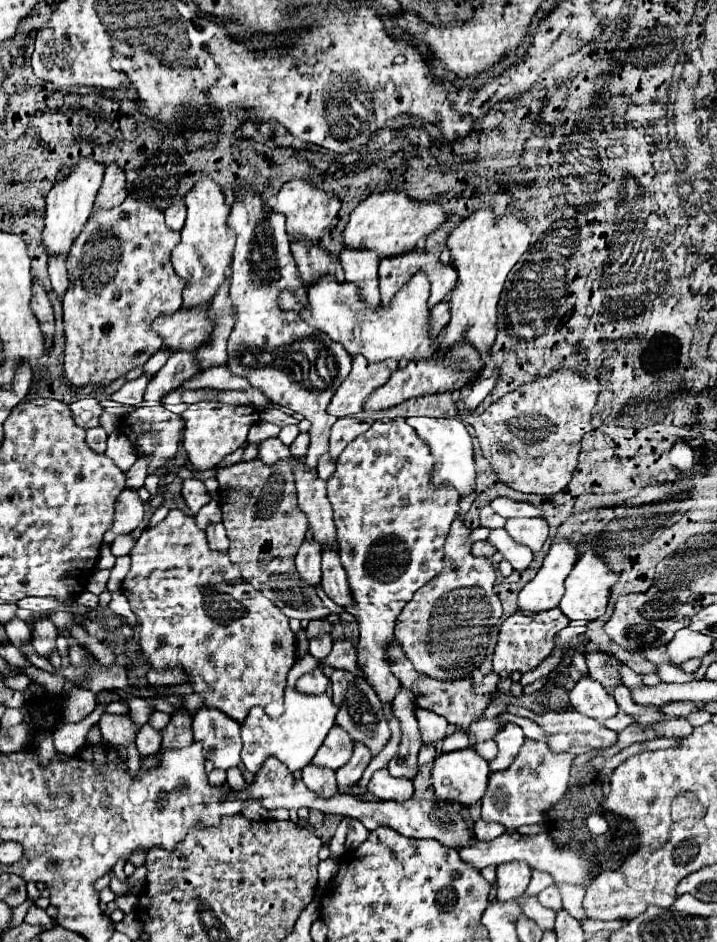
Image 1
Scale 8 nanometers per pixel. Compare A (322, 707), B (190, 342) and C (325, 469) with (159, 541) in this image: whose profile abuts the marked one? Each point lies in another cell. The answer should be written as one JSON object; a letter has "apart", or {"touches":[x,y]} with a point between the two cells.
{"A":{"touches":[265,712]},"B":"apart","C":"apart"}

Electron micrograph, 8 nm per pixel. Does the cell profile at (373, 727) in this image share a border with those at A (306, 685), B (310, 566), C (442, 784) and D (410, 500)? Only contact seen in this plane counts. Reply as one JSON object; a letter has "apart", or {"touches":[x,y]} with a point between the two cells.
{"A":{"touches":[326,676]},"B":"apart","C":"apart","D":{"touches":[373,688]}}

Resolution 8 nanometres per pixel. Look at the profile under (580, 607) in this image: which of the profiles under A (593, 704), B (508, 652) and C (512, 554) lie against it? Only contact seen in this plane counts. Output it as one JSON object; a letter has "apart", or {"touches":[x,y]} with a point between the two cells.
{"A":"apart","B":{"touches":[562,614]},"C":"apart"}

